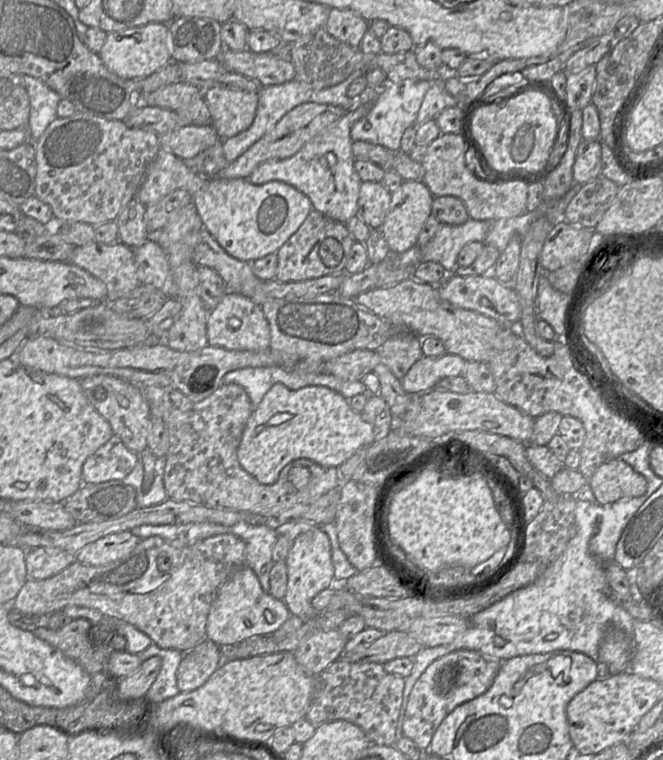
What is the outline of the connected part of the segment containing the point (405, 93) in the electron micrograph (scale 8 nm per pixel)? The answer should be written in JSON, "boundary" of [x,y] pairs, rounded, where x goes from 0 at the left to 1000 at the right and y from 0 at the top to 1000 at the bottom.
{"boundary":[[[584,103],[582,112],[570,118],[564,141],[552,154],[531,167],[528,174],[531,186],[551,186],[591,199],[605,199],[606,179],[618,166],[627,162],[640,128],[650,113],[652,108],[644,105],[585,109]]]}

